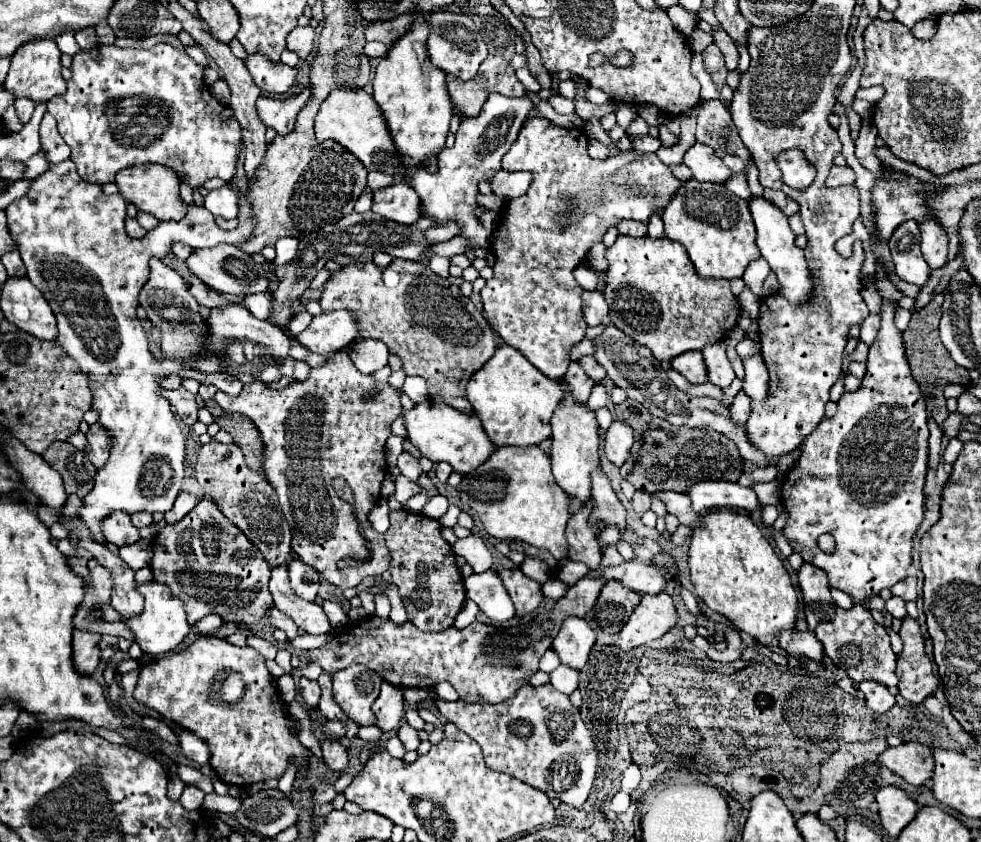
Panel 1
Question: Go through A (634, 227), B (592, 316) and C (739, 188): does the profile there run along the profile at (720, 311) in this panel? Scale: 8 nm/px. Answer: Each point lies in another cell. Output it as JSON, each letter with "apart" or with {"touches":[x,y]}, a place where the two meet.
{"A":{"touches":[633,235]},"B":{"touches":[607,305]},"C":"apart"}

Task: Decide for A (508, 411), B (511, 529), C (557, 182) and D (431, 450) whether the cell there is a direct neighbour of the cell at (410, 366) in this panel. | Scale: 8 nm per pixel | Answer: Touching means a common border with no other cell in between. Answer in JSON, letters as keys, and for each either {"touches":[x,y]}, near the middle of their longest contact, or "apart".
{"A":{"touches":[470,377]},"B":"apart","C":{"touches":[489,324]},"D":{"touches":[449,405]}}

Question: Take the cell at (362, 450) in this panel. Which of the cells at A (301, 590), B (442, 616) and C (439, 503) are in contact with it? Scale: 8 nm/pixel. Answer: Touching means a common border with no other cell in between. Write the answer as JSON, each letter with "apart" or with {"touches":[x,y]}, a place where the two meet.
{"A":{"touches":[304,561]},"B":{"touches":[388,549]},"C":"apart"}

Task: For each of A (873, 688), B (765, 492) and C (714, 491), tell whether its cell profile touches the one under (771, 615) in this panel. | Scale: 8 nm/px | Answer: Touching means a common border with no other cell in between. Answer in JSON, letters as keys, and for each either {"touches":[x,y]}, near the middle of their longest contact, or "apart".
{"A":"apart","B":"apart","C":{"touches":[729,509]}}

